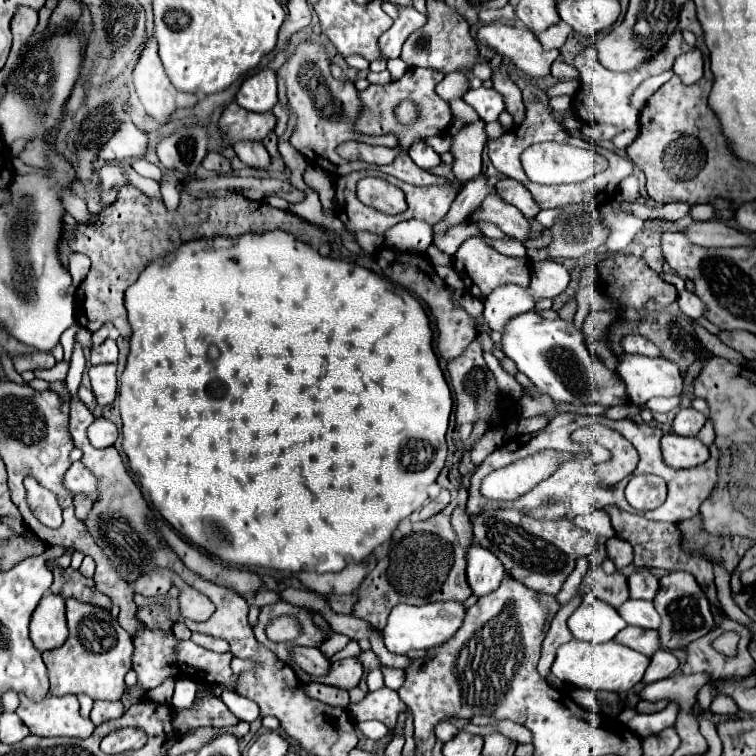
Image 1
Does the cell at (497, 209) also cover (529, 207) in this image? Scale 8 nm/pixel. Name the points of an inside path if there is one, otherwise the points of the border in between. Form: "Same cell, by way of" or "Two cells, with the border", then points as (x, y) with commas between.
Two cells, with the border (501, 179), (496, 183), (496, 195), (506, 203), (516, 207), (526, 219), (533, 222)

